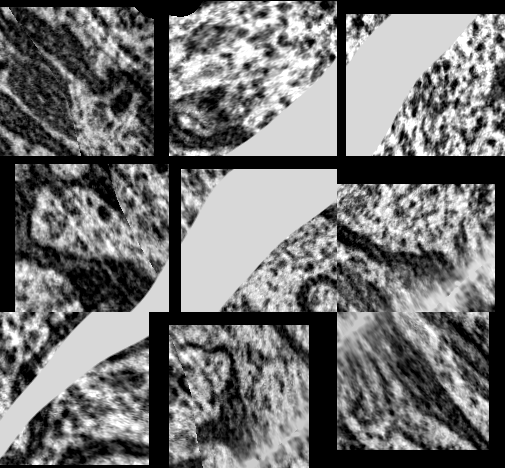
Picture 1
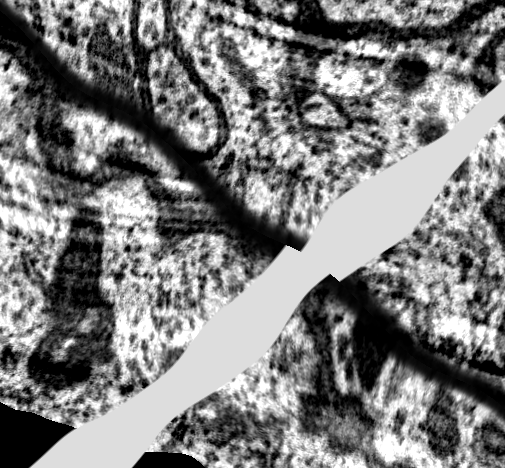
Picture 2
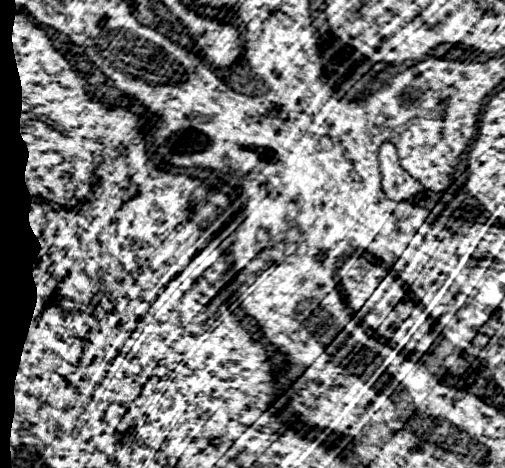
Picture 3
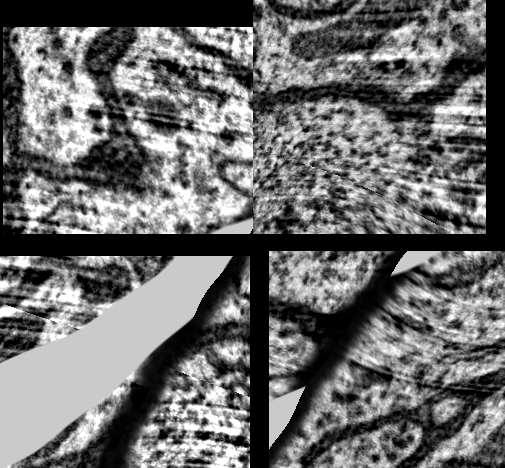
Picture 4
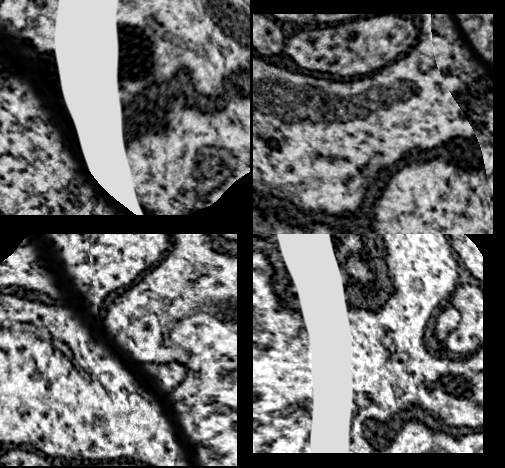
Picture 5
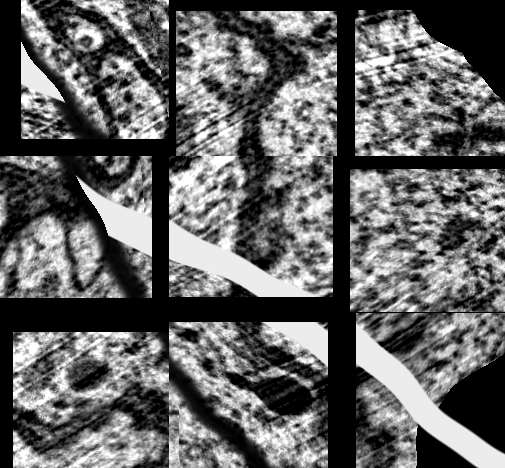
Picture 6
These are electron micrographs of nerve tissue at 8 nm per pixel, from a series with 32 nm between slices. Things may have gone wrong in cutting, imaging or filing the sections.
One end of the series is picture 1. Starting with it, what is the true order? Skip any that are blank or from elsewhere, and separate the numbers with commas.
1, 3, 4, 6, 5, 2

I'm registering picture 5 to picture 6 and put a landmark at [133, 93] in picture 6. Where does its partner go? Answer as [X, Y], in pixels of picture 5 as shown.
[336, 52]

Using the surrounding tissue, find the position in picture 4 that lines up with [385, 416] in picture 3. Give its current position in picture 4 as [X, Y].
[436, 8]

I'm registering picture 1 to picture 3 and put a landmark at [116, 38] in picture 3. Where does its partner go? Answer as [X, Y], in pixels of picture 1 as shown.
[20, 78]

